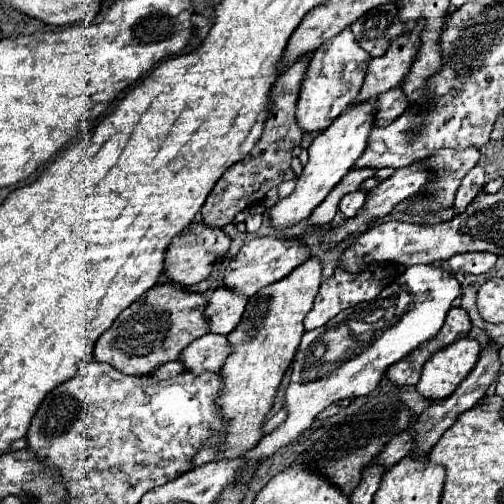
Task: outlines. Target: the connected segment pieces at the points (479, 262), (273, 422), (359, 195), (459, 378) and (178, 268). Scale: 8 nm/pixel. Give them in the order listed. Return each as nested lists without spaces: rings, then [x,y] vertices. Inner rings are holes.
[[[460,253],[460,255],[454,255],[452,259],[448,259],[446,263],[448,263],[446,271],[450,271],[450,273],[464,271],[464,273],[472,273],[472,275],[482,275],[494,267],[496,255],[494,253]]]
[[[286,409],[278,411],[274,417],[270,417],[270,419],[264,423],[264,431],[266,431],[266,433],[272,433],[276,427],[280,427],[280,425],[286,421],[286,415],[288,415]]]
[[[354,191],[354,193],[346,193],[340,203],[338,203],[338,209],[346,215],[346,217],[352,217],[360,211],[360,207],[364,205],[364,199],[366,199],[366,193],[364,191]]]
[[[470,337],[436,351],[422,369],[422,377],[416,385],[418,393],[428,401],[442,401],[452,395],[476,365],[480,351],[480,343]]]
[[[190,223],[184,231],[180,231],[180,235],[176,235],[176,239],[172,239],[172,243],[166,249],[166,257],[164,257],[164,273],[170,281],[180,283],[184,287],[196,285],[200,281],[204,281],[210,271],[212,265],[220,259],[226,257],[230,247],[230,237],[224,235],[220,229],[208,227],[204,223]]]

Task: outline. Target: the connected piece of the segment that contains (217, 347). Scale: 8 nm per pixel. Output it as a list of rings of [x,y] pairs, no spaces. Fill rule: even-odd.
[[[210,335],[196,339],[190,343],[178,357],[178,361],[184,365],[184,371],[192,375],[204,375],[204,373],[216,373],[220,371],[224,359],[230,355],[228,339],[222,335]]]

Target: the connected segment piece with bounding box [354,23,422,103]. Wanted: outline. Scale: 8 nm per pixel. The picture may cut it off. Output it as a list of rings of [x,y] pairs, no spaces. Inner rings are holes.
[[[422,23],[416,25],[416,29],[408,35],[400,35],[392,41],[386,55],[370,59],[364,85],[360,89],[360,95],[354,99],[354,103],[364,103],[376,99],[380,93],[400,87],[406,73],[410,71],[410,65],[418,51],[418,33]]]

